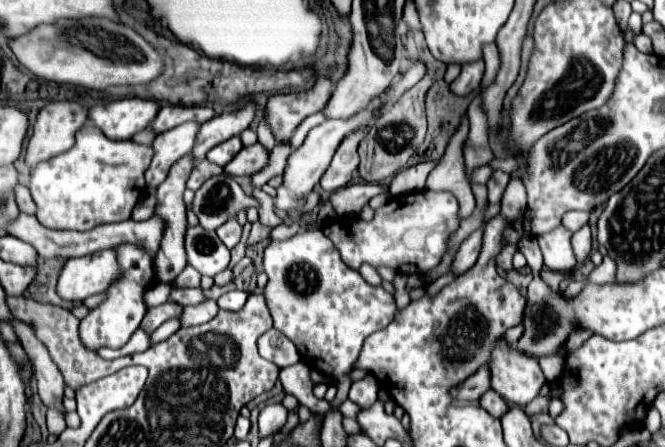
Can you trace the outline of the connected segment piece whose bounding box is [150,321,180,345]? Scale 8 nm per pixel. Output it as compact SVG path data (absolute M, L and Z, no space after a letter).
M166 321L158 331L154 331L152 333L152 339L150 339L150 345L154 345L154 343L158 343L158 341L164 341L164 339L168 339L176 329L180 329L180 323L178 321Z

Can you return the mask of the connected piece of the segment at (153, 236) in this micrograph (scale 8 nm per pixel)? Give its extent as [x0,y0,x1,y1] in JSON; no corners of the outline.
[8,213,166,261]

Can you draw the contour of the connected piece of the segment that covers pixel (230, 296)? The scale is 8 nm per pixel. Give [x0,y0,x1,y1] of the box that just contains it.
[218,289,248,311]

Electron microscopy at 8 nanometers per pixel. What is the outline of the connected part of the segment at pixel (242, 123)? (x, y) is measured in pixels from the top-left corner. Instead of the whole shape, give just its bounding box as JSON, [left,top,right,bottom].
[192,101,256,161]

